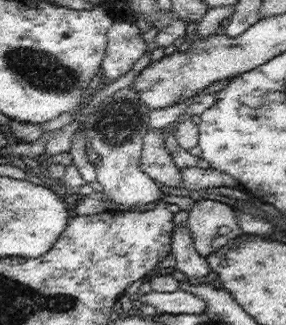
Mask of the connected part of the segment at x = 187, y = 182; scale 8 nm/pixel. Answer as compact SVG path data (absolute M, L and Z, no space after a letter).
M195 165L192 167L185 167L180 169L183 182L180 184L181 188L187 190L200 190L211 187L240 187L239 182L233 175L227 174L222 170L215 170L213 167L207 169L200 168Z

